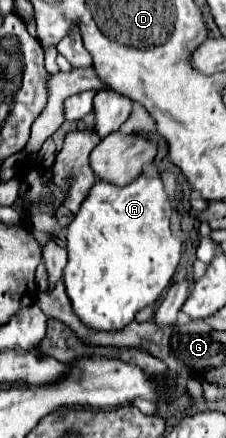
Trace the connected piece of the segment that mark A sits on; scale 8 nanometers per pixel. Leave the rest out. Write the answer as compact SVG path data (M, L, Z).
M142 173L124 187L96 179L74 221L68 225L68 265L64 267L66 293L72 301L74 313L86 327L100 331L126 327L134 321L134 315L140 309L152 305L172 283L172 275L182 253L182 239L170 229L172 215L174 207L160 177L146 177Z

